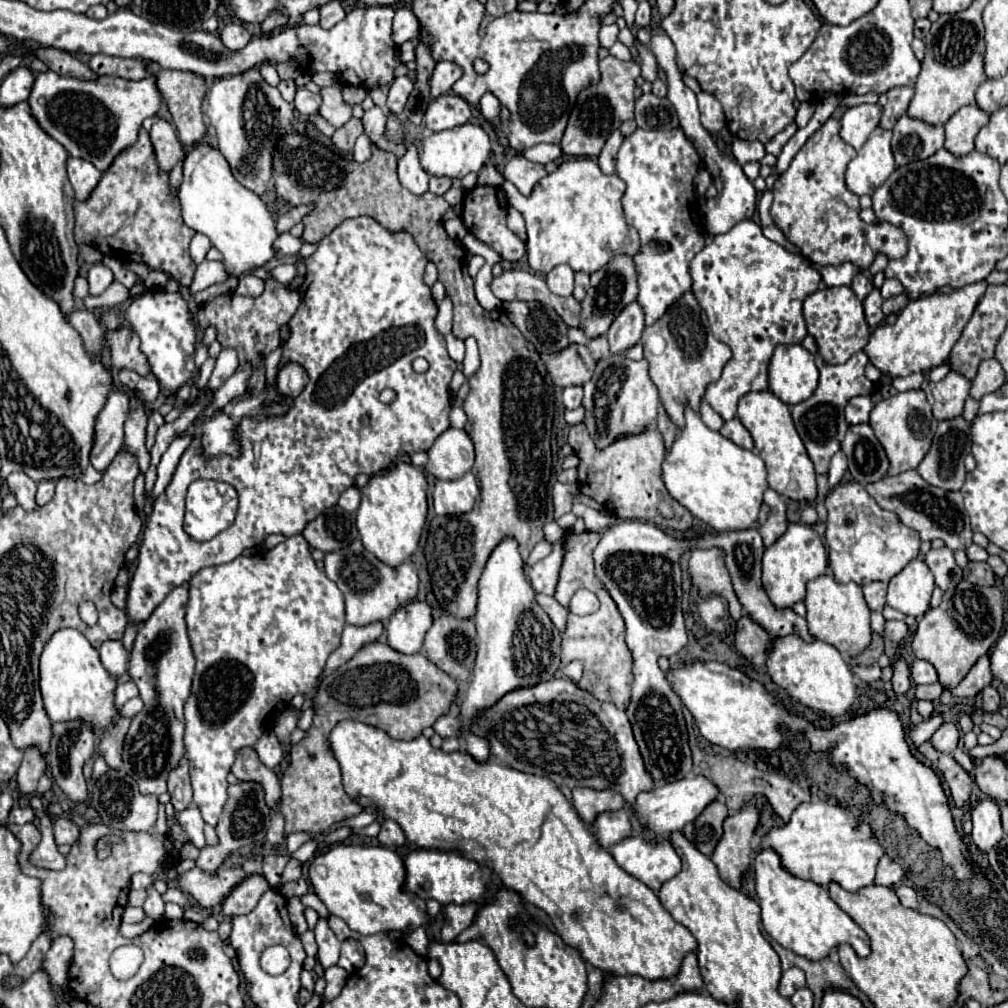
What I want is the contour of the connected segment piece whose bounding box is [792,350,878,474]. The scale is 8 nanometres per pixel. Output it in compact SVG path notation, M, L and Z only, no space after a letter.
M864 350L856 352L844 364L824 364L820 368L820 384L812 394L812 398L792 406L792 420L796 424L800 438L804 440L810 460L816 466L816 474L826 474L830 458L840 450L840 442L848 430L848 422L844 420L844 408L848 400L854 396L870 396L878 390L876 384L870 382L864 374L866 364L868 364L868 356Z

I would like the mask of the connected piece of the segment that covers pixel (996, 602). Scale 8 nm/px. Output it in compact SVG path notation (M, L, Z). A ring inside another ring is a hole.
M960 582L954 590L946 590L938 608L930 608L918 622L912 650L916 658L928 660L940 676L944 688L960 684L974 662L988 654L990 646L998 640L1004 618L1004 596L996 586L974 586Z

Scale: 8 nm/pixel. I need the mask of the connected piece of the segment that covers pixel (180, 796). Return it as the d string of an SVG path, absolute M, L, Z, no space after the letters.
M186 758L180 762L180 766L176 770L170 772L168 794L170 794L170 802L174 804L176 812L182 812L192 804L192 786L190 786Z

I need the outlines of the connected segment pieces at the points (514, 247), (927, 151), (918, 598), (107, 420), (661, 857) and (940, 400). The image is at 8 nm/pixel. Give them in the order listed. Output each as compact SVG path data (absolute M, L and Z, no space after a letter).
M476 186L472 190L468 190L464 194L464 202L462 202L462 222L468 226L468 230L482 242L490 244L504 260L510 260L510 262L516 262L524 256L526 248L524 248L524 242L512 234L506 226L506 208L508 208L508 202L506 202L506 194L502 188L494 188L494 186Z
M902 116L894 126L892 150L896 166L924 160L944 146L944 126L932 126L918 118Z
M914 558L902 572L898 572L888 584L886 604L902 614L920 618L930 608L930 596L934 590L934 576L930 568Z
M110 394L94 426L94 444L90 450L90 464L102 472L122 448L122 422L130 410L128 394Z
M638 834L638 838L626 838L626 842L612 846L610 854L622 870L654 892L658 892L660 886L674 878L682 868L680 856L676 854L670 838L660 838L656 844Z
M950 370L946 378L942 378L940 382L930 382L925 389L936 420L950 420L960 416L968 392L970 392L970 380L956 370Z

